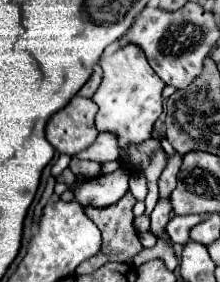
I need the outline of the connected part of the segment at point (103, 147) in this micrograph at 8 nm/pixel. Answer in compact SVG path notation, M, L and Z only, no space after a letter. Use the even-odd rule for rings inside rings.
M109 131L99 133L97 141L93 143L93 147L87 147L87 149L81 151L77 157L79 157L79 159L101 161L101 163L117 161L117 159L119 159L119 143L117 143L117 135L113 135L113 133L109 133Z

